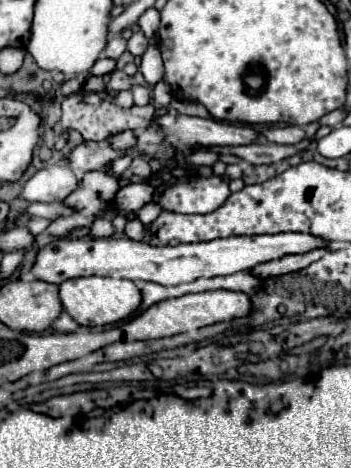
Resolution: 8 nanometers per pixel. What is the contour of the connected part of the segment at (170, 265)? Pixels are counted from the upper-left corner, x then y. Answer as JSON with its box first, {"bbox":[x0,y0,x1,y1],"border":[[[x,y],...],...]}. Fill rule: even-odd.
{"bbox":[30,233,328,285],"border":[[[276,233],[276,235],[254,235],[254,237],[226,237],[204,243],[174,245],[174,247],[154,247],[144,241],[134,241],[128,237],[108,237],[108,239],[54,239],[50,245],[36,253],[36,261],[30,269],[34,279],[60,285],[66,279],[86,277],[86,275],[108,275],[130,281],[154,281],[160,285],[180,285],[196,281],[200,277],[232,275],[238,271],[252,269],[260,263],[280,259],[288,253],[306,253],[316,247],[328,247],[324,239],[304,233]]]}

